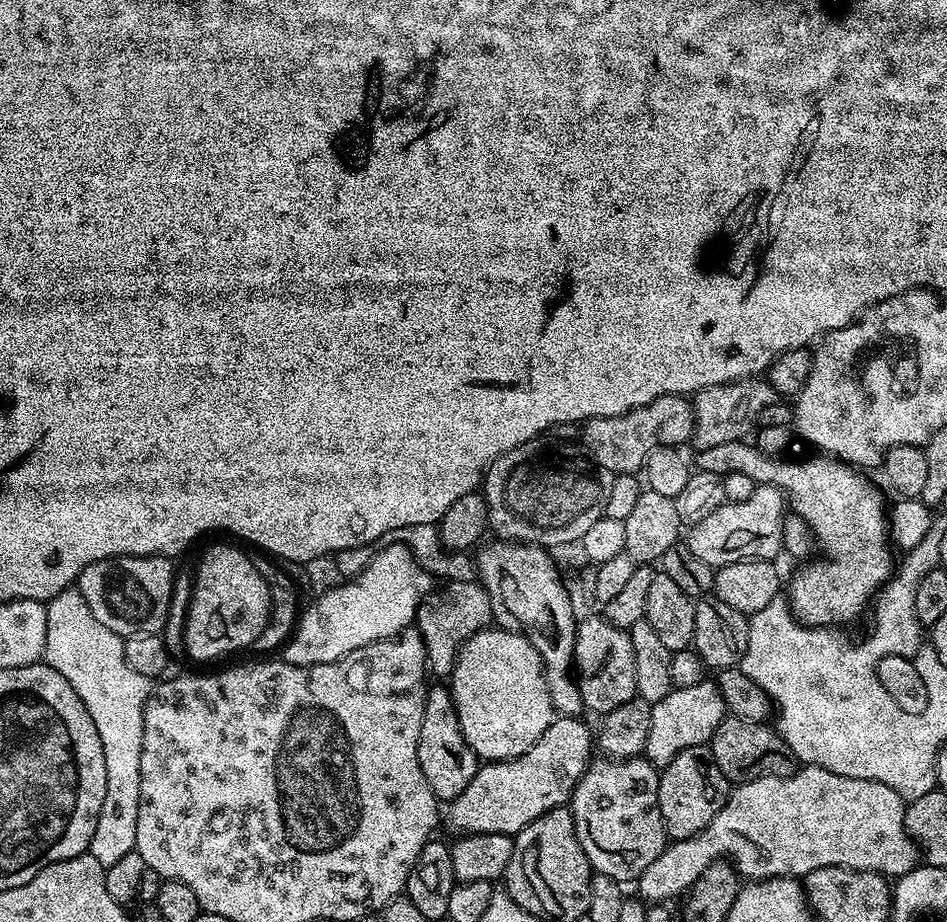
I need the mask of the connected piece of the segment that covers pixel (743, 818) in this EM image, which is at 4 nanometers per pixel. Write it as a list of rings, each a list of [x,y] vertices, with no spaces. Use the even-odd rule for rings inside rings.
[[[815,766],[797,767],[793,776],[767,776],[766,778],[751,780],[733,787],[729,791],[728,801],[724,803],[722,810],[718,810],[718,814],[714,814],[710,826],[706,826],[701,832],[690,837],[689,840],[672,840],[664,847],[662,854],[658,854],[658,858],[654,858],[654,862],[650,862],[650,866],[646,866],[646,870],[640,875],[638,881],[638,887],[640,887],[639,899],[644,902],[672,902],[675,896],[680,895],[681,897],[684,893],[687,893],[688,889],[692,887],[692,883],[702,874],[702,870],[706,870],[706,866],[722,859],[729,861],[737,873],[749,881],[774,879],[778,876],[802,878],[806,874],[810,874],[810,870],[818,870],[826,866],[853,868],[859,872],[878,872],[885,878],[902,877],[911,868],[917,867],[918,864],[917,844],[908,835],[907,826],[904,824],[905,807],[906,801],[890,786],[882,786],[880,782],[870,782],[862,778],[846,778],[842,774],[834,774],[830,770]]]

